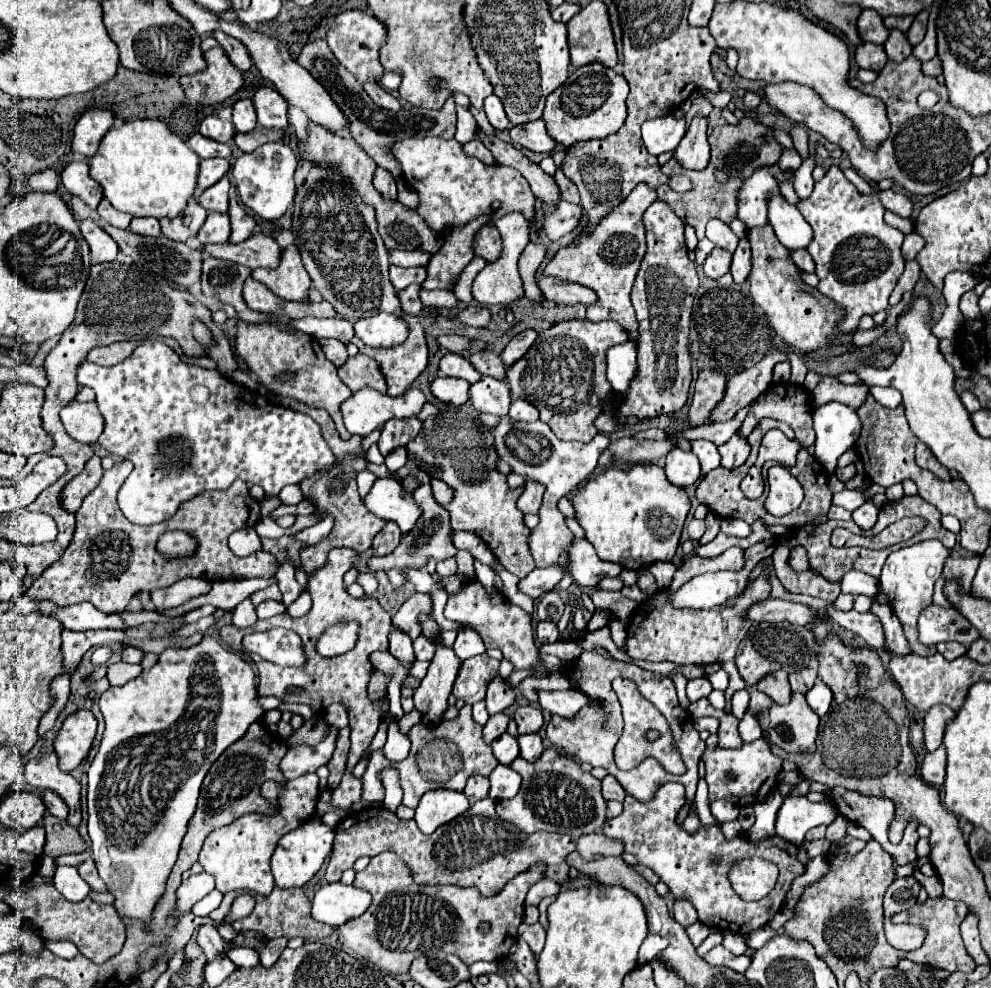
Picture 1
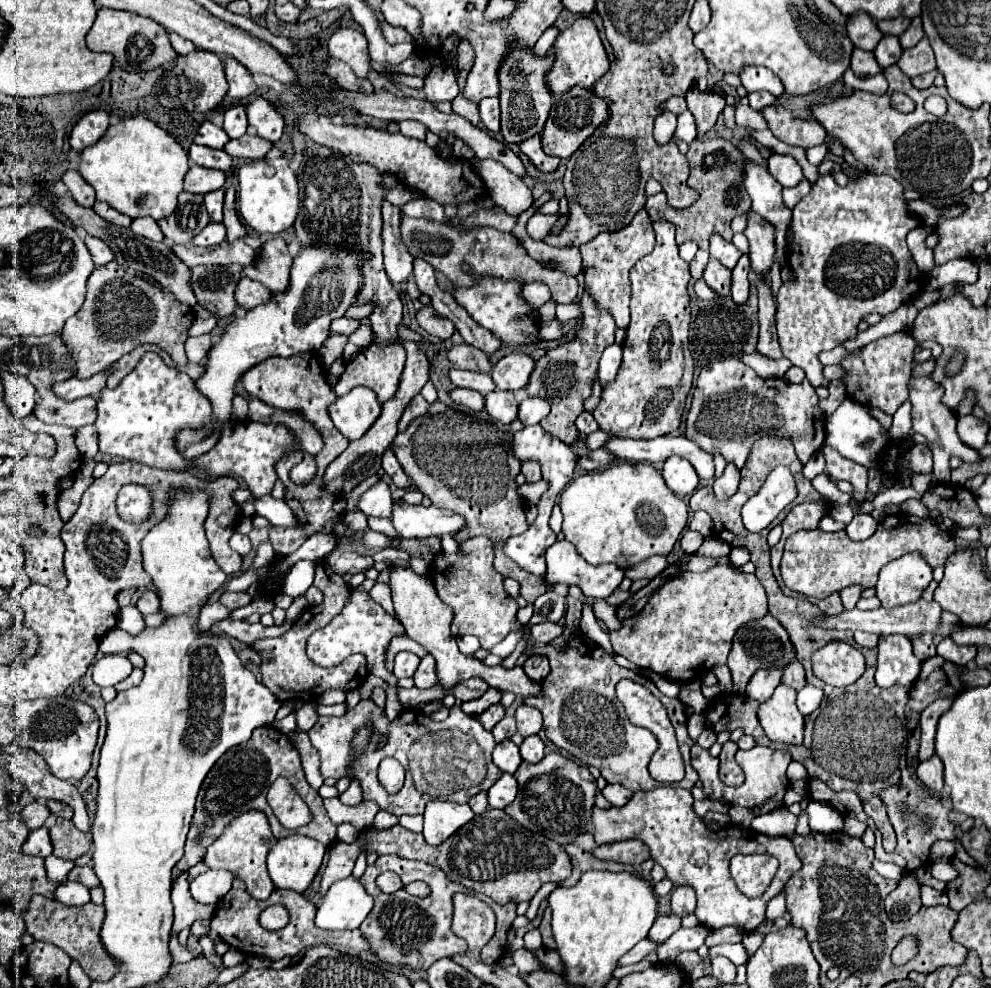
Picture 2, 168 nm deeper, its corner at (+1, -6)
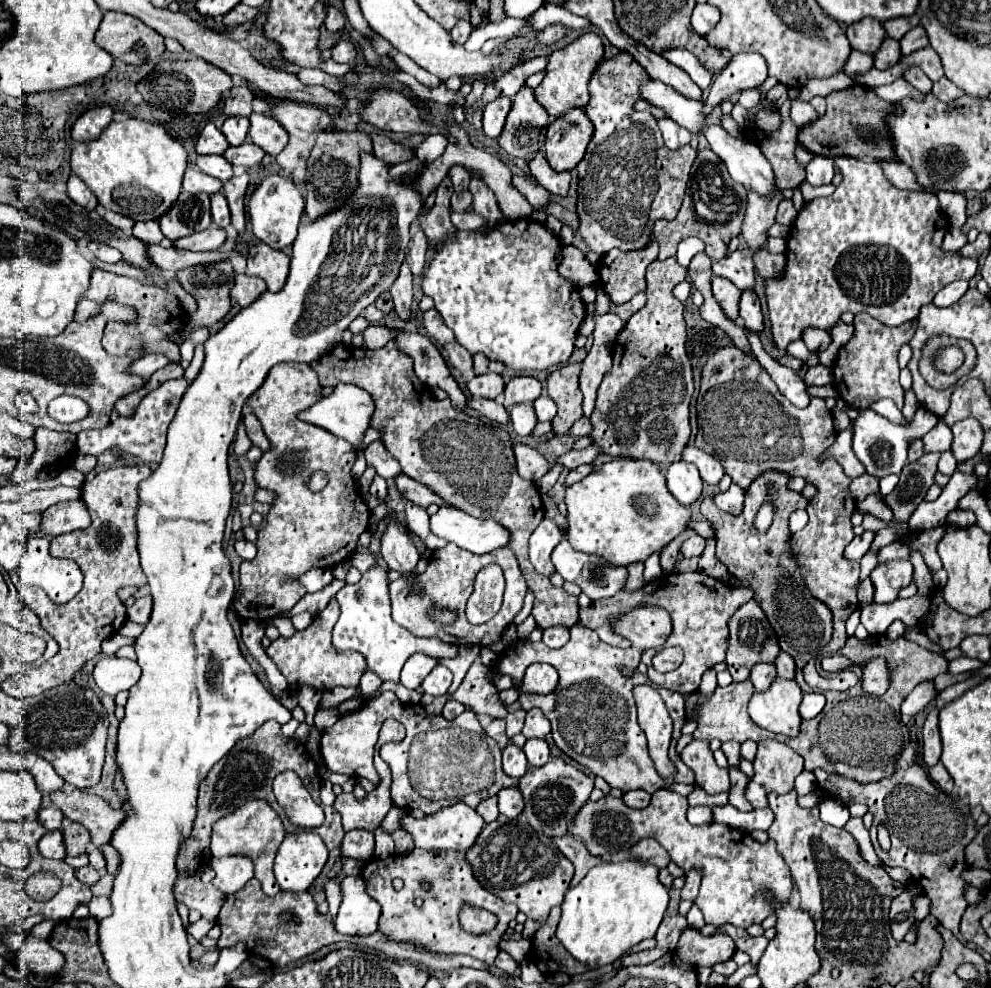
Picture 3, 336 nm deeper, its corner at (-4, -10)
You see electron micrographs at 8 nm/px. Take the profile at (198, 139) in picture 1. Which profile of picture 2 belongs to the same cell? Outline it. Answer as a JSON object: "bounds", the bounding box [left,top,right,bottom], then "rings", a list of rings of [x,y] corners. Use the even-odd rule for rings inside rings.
{"bounds":[188,144,232,172],"rings":[[[192,144],[188,154],[190,154],[192,162],[196,162],[204,168],[214,168],[214,170],[228,172],[230,166],[232,166],[232,158],[224,150],[214,150],[214,148],[208,148],[208,146]]]}

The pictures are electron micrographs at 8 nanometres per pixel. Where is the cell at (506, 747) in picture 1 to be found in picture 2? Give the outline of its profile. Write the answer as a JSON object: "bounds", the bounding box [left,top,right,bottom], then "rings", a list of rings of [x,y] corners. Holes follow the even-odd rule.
{"bounds":[494,740,522,774],"rings":[[[504,740],[500,744],[496,744],[494,748],[494,764],[508,774],[514,774],[522,762],[522,756],[518,752],[518,746],[512,740]]]}

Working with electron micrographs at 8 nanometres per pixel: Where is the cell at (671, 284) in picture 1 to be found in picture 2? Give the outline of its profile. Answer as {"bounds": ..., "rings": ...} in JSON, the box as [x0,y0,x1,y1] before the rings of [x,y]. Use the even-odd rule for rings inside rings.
{"bounds":[592,220,694,440],"rings":[[[666,220],[654,222],[654,232],[656,232],[656,248],[640,258],[632,272],[632,302],[630,302],[630,312],[632,320],[626,328],[626,338],[622,342],[624,358],[622,366],[618,370],[616,380],[606,384],[602,388],[602,398],[596,410],[592,412],[600,430],[618,436],[618,438],[634,438],[634,440],[652,440],[658,436],[672,434],[678,430],[682,412],[684,412],[684,402],[686,394],[690,392],[692,386],[692,370],[694,370],[694,360],[688,354],[688,324],[690,324],[690,298],[688,298],[688,282],[690,282],[690,270],[688,262],[684,262],[678,256],[678,244],[674,240],[674,226]]]}

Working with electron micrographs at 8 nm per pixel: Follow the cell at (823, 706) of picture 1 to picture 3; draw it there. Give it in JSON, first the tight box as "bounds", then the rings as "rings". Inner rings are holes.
{"bounds":[801,692,825,718],"rings":[[[813,692],[813,694],[803,694],[803,702],[801,702],[801,718],[813,718],[817,716],[825,706],[825,696],[821,692]]]}

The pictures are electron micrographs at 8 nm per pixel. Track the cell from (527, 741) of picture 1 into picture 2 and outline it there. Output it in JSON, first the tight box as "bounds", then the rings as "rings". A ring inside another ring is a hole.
{"bounds":[520,736,544,762],"rings":[[[540,736],[524,738],[520,746],[520,754],[526,762],[540,762],[544,758],[544,742],[540,740]]]}

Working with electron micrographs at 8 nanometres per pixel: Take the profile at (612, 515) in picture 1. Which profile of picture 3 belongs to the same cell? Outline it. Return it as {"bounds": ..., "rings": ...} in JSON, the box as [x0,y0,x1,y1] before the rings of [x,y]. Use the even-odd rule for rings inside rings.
{"bounds":[565,458,691,566],"rings":[[[619,458],[605,462],[599,470],[593,470],[587,478],[569,486],[565,504],[571,546],[603,558],[611,566],[645,562],[685,532],[691,518],[689,508],[681,506],[667,490],[663,472],[649,460]]]}

